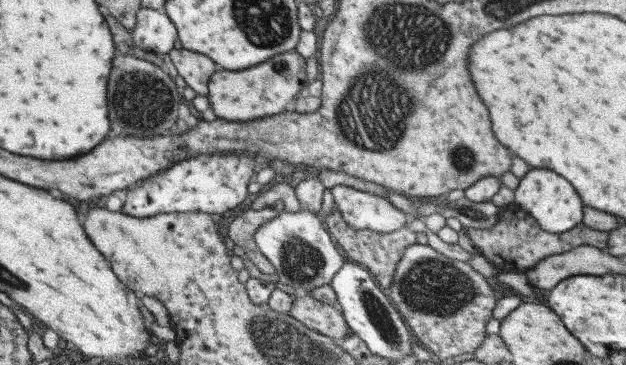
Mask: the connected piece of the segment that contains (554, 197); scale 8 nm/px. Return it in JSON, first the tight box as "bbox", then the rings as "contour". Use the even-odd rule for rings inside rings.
{"bbox":[514,170,582,234],"contour":[[[530,170],[520,178],[520,181],[514,191],[514,204],[521,210],[531,215],[537,224],[541,227],[541,230],[550,234],[558,234],[571,230],[577,226],[579,222],[582,222],[582,210],[581,200],[579,196],[575,194],[573,186],[549,172],[549,170]]]}

